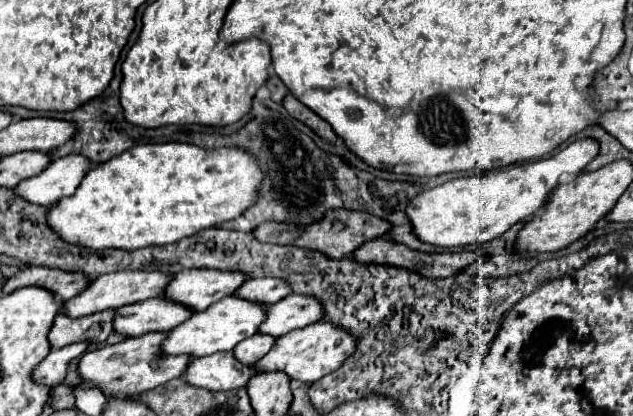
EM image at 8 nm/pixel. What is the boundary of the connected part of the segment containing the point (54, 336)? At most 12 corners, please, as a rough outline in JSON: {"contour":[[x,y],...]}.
{"contour":[[59,312],[49,332],[53,348],[81,340],[105,342],[113,312],[69,320]]}

